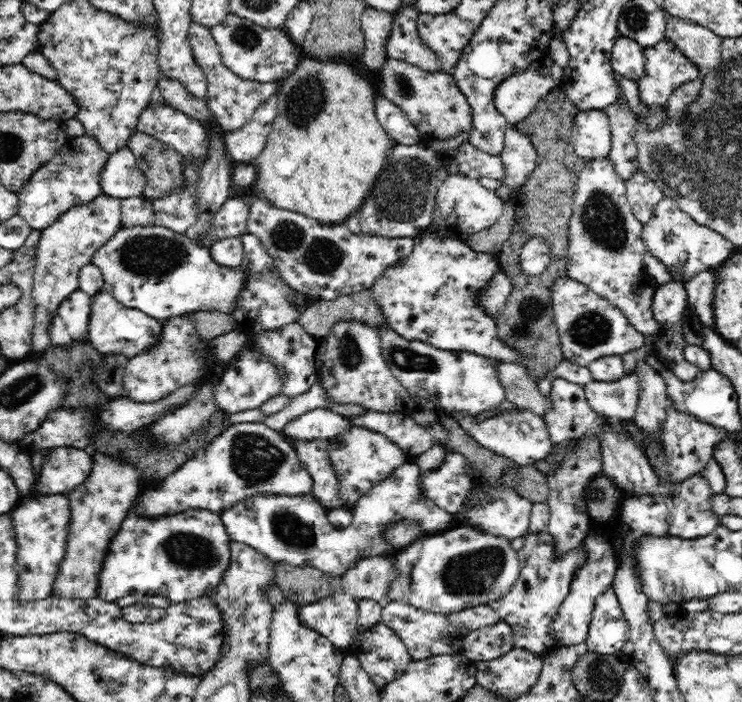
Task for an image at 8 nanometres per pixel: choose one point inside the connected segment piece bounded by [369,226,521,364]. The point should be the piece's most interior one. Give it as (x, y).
(435, 295)

